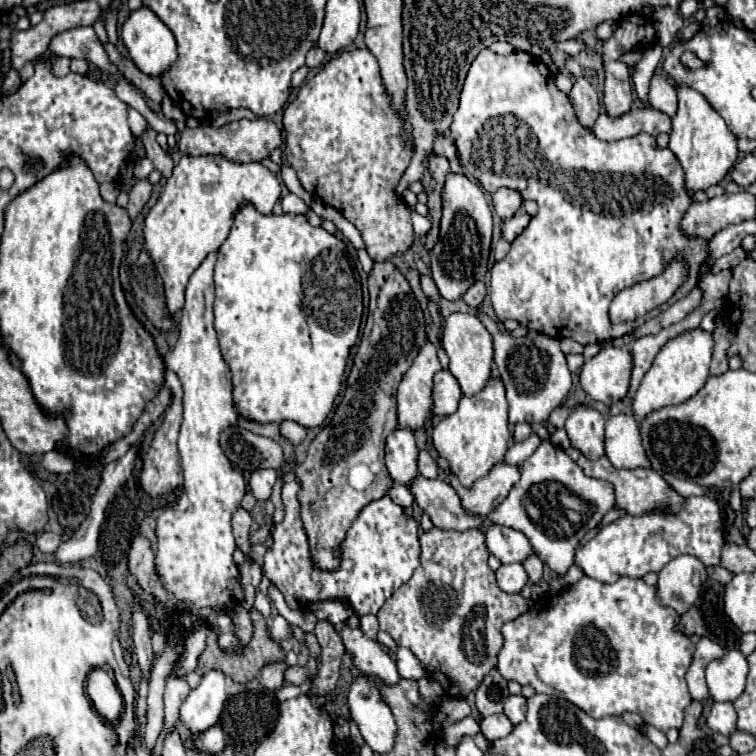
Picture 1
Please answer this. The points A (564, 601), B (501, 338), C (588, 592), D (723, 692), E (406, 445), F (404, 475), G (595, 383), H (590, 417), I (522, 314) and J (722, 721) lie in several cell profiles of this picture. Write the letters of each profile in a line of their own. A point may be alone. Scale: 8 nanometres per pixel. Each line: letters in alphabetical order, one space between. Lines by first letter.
A C
B
D
E F
G
H
I
J

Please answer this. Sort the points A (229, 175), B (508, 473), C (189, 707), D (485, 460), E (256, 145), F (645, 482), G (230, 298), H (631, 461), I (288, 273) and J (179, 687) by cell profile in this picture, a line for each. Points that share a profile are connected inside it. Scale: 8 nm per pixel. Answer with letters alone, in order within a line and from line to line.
A
B
C
D
E
F
G I
H
J

